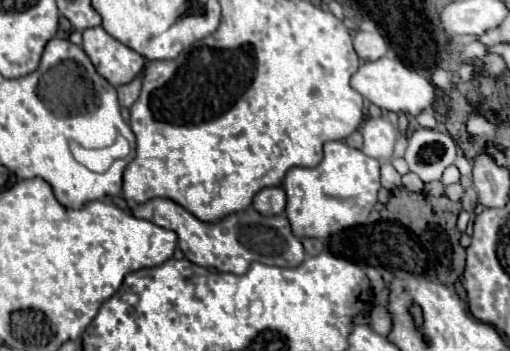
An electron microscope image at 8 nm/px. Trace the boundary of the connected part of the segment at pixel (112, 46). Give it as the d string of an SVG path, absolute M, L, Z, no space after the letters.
M103 27L83 31L83 49L87 51L99 75L115 87L129 83L145 67L145 59L137 51L107 35Z

